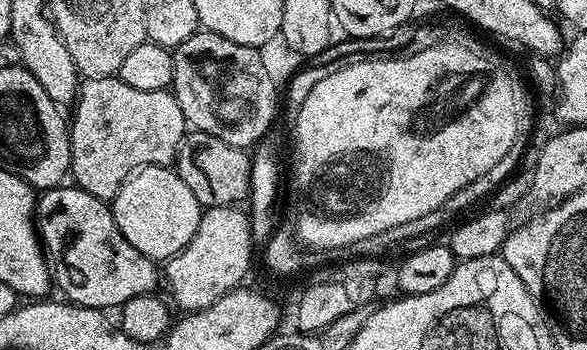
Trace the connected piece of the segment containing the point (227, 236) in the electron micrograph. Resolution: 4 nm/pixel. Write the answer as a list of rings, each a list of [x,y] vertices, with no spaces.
[[[211,205],[202,212],[199,219],[199,227],[195,227],[195,235],[191,235],[191,243],[183,247],[181,253],[169,258],[163,265],[163,281],[169,284],[169,293],[173,296],[172,304],[178,305],[181,311],[193,313],[196,309],[211,307],[223,294],[230,293],[232,289],[238,288],[241,281],[249,273],[249,264],[253,261],[253,238],[250,225],[250,214],[244,208],[237,205]]]

